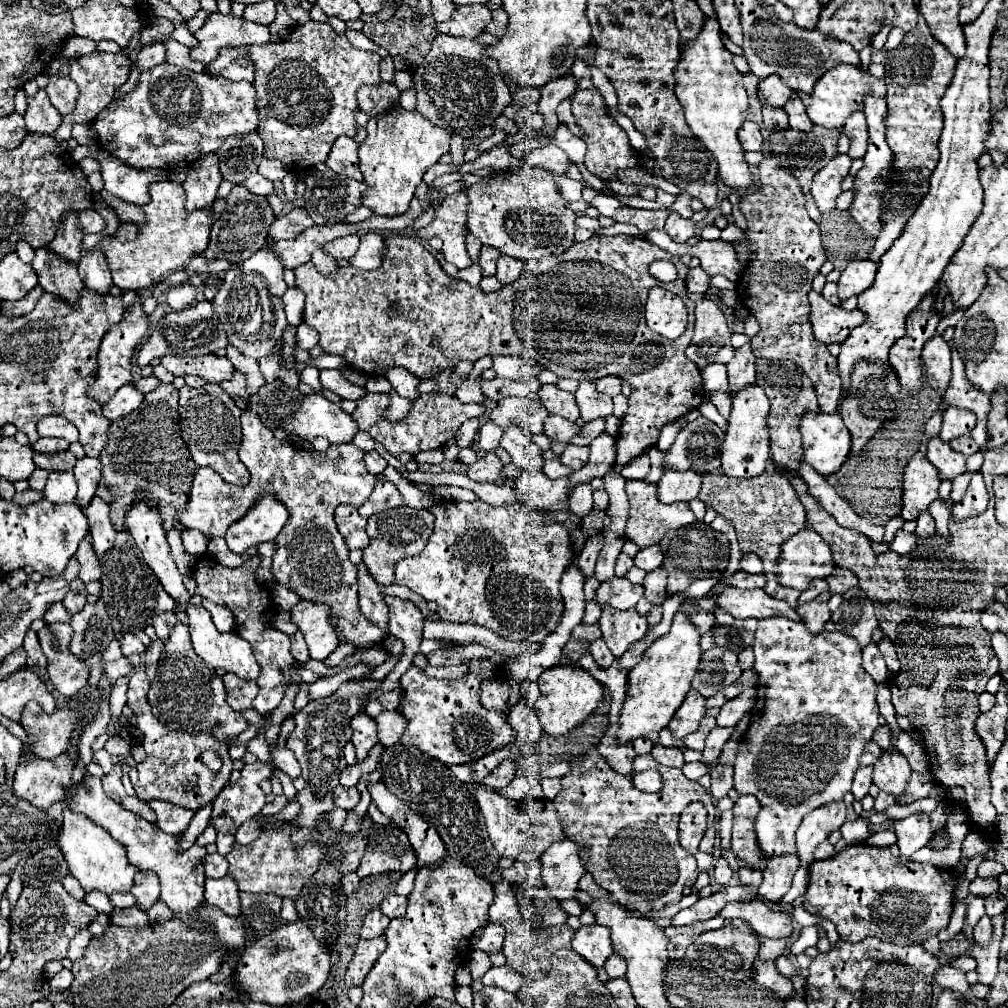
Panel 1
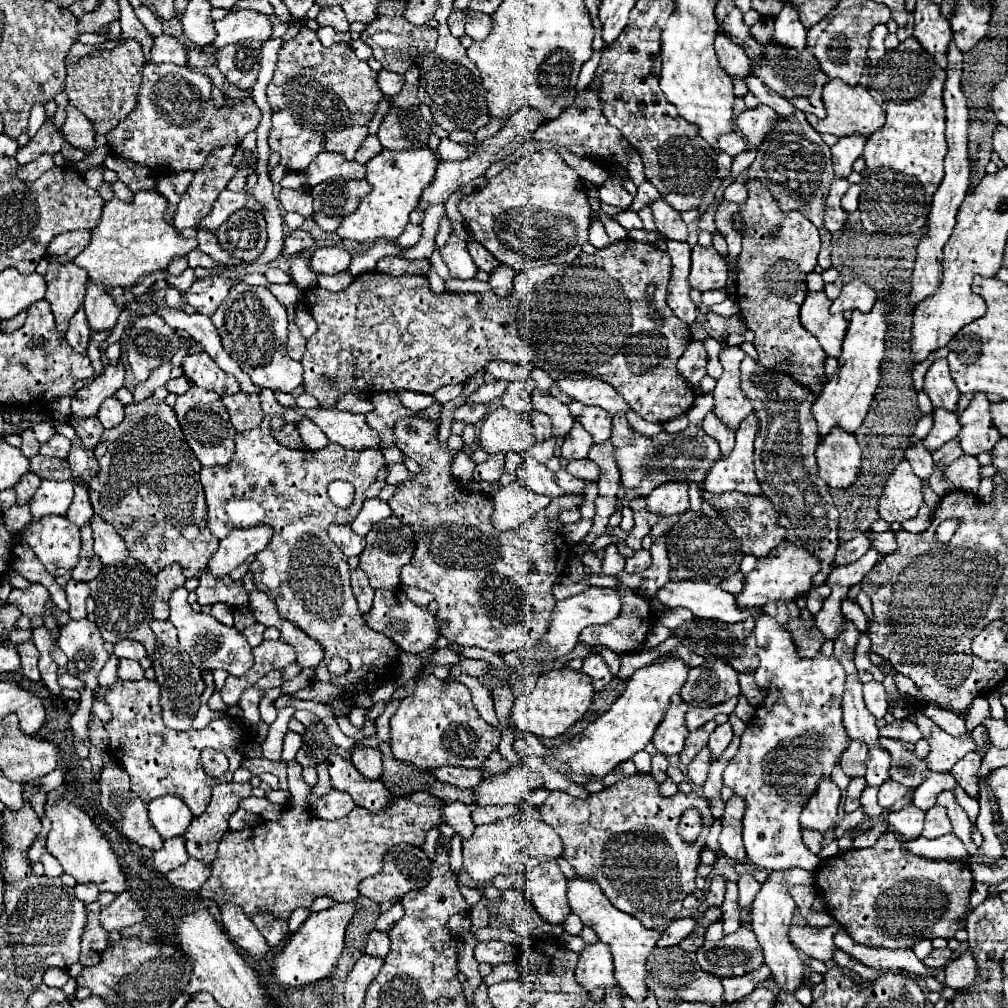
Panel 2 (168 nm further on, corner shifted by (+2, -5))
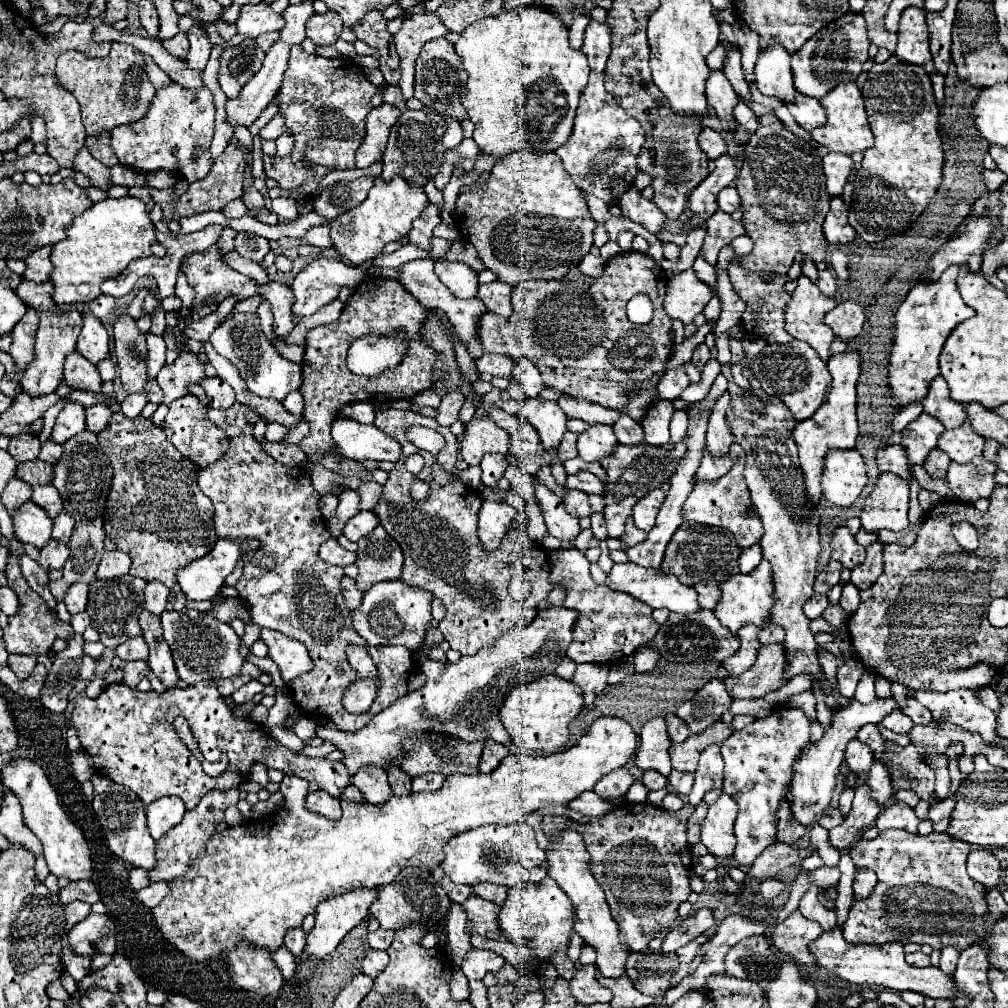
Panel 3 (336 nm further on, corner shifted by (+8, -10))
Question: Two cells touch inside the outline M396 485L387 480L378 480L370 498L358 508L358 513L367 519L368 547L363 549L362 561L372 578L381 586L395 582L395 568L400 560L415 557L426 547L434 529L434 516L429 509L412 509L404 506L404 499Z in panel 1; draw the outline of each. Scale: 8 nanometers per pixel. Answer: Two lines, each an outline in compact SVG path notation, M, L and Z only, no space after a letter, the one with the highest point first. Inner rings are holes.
M378 480L370 498L358 508L359 515L368 520L375 513L404 506L404 499L398 490L394 483L387 480Z
M401 506L375 513L367 520L366 534L368 547L363 549L362 561L366 564L372 578L381 586L392 585L395 582L395 568L400 560L415 557L426 547L426 543L434 529L434 516L429 509L412 509Z

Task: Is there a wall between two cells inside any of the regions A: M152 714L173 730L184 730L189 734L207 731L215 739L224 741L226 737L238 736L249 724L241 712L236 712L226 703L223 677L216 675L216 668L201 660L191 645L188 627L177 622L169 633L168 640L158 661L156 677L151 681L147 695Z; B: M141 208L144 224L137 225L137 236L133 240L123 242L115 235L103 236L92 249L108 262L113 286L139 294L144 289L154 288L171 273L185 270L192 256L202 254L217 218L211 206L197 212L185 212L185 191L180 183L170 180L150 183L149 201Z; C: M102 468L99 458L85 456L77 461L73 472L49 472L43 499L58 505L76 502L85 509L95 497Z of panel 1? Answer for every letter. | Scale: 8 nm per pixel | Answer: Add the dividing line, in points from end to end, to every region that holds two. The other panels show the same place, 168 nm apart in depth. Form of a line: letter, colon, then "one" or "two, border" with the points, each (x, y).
A: one
B: one
C: two, border (73, 471), (76, 483), (75, 501)

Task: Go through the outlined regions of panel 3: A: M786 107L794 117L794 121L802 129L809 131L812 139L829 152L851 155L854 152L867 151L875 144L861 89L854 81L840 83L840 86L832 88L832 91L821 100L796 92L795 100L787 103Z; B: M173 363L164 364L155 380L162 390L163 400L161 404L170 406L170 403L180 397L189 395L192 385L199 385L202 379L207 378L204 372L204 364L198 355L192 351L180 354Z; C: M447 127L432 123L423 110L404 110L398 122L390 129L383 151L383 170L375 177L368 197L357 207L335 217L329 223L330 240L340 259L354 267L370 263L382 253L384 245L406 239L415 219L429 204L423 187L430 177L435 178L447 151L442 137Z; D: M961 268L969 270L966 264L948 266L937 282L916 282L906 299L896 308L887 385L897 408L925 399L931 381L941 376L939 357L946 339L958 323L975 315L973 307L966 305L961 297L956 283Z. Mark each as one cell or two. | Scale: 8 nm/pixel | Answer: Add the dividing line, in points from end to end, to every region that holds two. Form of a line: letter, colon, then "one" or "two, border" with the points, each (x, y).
A: two, border (820, 100), (819, 102), (825, 113), (826, 121), (821, 126), (809, 131)
B: one
C: two, border (381, 175), (387, 182), (394, 175), (399, 175), (413, 184), (422, 187)
D: one

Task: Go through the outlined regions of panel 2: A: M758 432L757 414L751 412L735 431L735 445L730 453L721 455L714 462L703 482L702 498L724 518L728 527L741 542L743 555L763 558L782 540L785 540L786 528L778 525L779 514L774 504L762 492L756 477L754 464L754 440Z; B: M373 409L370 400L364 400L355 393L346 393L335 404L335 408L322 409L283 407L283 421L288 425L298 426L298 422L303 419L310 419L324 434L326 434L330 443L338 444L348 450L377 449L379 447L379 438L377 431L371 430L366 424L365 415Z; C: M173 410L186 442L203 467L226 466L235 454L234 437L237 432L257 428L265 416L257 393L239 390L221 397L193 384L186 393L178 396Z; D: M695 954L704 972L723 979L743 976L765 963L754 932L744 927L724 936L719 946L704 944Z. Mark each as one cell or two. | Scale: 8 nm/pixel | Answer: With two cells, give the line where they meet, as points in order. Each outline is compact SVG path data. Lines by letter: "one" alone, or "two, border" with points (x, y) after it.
A: two, border (703, 490), (705, 489), (716, 494), (729, 490), (736, 490), (748, 495), (763, 493)
B: two, border (335, 408), (350, 411), (364, 415)
C: two, border (222, 397), (222, 405), (229, 415), (230, 423), (237, 431)
D: one

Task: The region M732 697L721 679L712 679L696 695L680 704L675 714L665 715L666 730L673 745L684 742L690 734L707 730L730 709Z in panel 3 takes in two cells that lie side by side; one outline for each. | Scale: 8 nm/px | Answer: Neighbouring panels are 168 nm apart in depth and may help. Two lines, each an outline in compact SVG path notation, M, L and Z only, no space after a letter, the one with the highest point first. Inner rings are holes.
M716 678L699 688L692 699L680 704L675 714L684 721L691 734L698 734L719 721L730 709L732 700L724 682Z
M676 714L665 715L664 722L666 722L666 730L670 736L670 742L673 745L684 742L690 737L690 731L684 721L680 720Z

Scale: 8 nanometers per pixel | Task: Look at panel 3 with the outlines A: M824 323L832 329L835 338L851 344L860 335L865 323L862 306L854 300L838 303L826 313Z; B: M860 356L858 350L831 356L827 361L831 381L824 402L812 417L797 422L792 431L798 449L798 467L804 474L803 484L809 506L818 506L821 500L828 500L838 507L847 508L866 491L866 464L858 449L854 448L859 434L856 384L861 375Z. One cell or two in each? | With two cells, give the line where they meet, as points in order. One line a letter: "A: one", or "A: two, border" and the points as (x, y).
A: one
B: two, border (853, 448), (832, 449), (824, 457), (820, 480), (823, 499)

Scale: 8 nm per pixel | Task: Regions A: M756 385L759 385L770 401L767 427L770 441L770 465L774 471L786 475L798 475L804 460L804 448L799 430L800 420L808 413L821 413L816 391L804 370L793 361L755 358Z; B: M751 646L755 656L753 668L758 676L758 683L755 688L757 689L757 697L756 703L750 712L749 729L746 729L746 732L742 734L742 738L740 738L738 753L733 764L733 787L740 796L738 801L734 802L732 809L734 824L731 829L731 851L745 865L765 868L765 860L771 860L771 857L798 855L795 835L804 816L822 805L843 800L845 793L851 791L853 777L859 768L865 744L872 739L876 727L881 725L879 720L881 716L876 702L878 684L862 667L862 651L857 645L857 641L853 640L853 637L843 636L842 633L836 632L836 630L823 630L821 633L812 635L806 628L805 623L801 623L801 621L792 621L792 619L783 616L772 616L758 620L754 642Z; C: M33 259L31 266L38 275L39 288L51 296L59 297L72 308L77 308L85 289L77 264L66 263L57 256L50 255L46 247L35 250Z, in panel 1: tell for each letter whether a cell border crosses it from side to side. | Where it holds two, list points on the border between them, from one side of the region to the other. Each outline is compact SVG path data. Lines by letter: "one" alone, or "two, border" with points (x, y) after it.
A: one
B: two, border (740, 795), (751, 794), (759, 803), (753, 829), (756, 846), (765, 859)
C: one

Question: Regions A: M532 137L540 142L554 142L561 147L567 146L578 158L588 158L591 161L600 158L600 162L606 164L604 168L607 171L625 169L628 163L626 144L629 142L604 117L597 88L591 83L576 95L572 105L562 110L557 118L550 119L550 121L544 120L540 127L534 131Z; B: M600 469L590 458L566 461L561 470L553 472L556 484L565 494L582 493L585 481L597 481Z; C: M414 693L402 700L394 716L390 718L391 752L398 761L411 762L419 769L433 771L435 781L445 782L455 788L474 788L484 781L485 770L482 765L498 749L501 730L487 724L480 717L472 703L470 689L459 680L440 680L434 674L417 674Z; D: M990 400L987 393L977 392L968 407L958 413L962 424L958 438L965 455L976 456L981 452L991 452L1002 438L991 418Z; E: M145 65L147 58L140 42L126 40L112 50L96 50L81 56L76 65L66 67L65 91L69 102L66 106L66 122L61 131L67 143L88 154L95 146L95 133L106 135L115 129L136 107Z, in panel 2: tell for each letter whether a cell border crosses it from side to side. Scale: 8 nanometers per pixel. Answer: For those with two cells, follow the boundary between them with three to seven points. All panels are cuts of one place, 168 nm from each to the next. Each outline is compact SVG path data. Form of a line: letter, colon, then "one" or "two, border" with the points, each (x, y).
A: one
B: two, border (564, 465), (567, 471), (584, 481)
C: two, border (481, 767), (468, 768), (441, 765), (432, 770)
D: one
E: two, border (69, 100), (90, 122), (95, 132)

